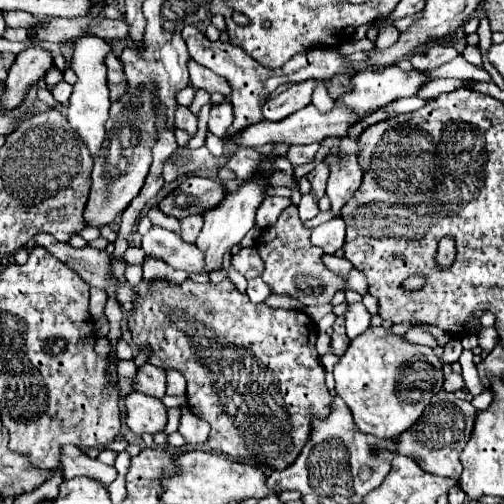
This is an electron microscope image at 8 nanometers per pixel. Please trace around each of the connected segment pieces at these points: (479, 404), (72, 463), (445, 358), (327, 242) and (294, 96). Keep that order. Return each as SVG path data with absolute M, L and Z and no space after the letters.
M485 388L481 394L473 398L471 403L477 410L484 410L488 408L492 400L493 397L490 390L488 388Z
M70 444L62 447L60 471L62 471L64 479L86 475L86 477L94 477L94 479L102 481L106 487L116 479L116 469L112 465L104 465L98 459L90 459L78 447Z
M452 337L452 339L442 347L442 355L440 355L440 359L442 359L442 363L452 365L454 361L458 361L460 353L462 353L461 341L460 339L456 339L456 337Z
M336 215L332 221L322 223L312 231L312 243L316 247L322 247L326 253L334 253L344 245L344 229L344 219Z
M302 81L302 83L292 83L284 93L280 93L274 99L268 99L266 105L262 107L264 119L270 121L282 121L282 117L288 117L290 113L296 113L298 109L310 105L310 95L312 89L320 81Z

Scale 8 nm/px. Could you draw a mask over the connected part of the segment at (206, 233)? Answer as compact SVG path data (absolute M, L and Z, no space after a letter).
M272 145L272 151L270 155L262 155L260 157L260 169L250 177L246 179L246 183L242 183L236 191L230 191L214 209L206 211L204 213L204 227L196 239L196 247L202 249L206 253L206 269L218 269L222 267L222 255L226 251L232 249L232 245L240 243L242 237L254 227L254 217L256 217L256 209L260 207L260 203L264 201L266 197L266 189L270 187L268 179L272 177L274 173L274 159L278 157L286 157L288 153L288 147L290 145Z

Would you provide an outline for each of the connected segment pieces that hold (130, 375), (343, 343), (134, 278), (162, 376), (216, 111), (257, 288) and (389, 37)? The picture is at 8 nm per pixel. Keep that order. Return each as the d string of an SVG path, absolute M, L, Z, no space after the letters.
M118 361L118 377L122 379L128 379L130 383L136 379L136 365L134 361Z
M336 317L334 331L332 331L332 343L330 343L330 353L340 357L348 349L348 343L350 343L350 339L346 337L346 331L344 331L344 317Z
M126 265L124 277L130 285L138 285L142 281L142 265Z
M146 363L142 369L138 369L138 381L134 383L134 391L162 399L166 395L166 373Z
M226 99L220 105L212 105L210 119L208 119L208 131L214 133L216 137L222 137L230 125L232 125L232 105L230 105L230 101Z
M254 277L254 279L248 281L248 291L246 293L248 293L248 297L250 297L252 303L264 303L272 295L272 291L268 289L268 285L260 277Z
M389 26L379 31L379 42L376 43L375 49L386 49L392 46L400 35L395 26Z

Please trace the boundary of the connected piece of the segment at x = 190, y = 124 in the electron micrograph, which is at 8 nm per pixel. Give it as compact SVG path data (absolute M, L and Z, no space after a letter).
M178 107L178 113L176 113L176 121L174 125L182 131L186 131L188 135L196 135L196 117L190 113L188 107Z

